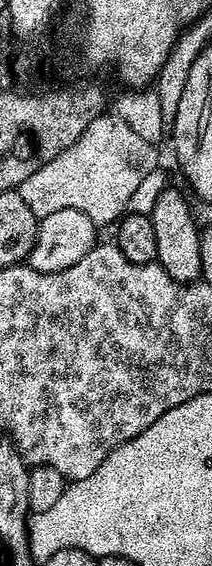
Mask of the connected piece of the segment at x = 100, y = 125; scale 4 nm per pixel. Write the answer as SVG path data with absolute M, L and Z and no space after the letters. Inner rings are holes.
M105 112L53 160L40 163L17 187L25 204L41 219L63 208L84 212L97 226L112 225L126 213L135 192L159 162L159 149L144 140L117 113Z

